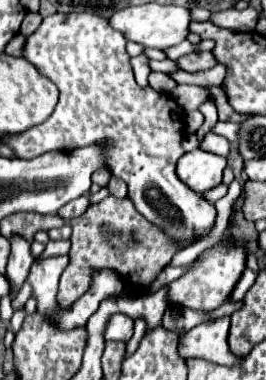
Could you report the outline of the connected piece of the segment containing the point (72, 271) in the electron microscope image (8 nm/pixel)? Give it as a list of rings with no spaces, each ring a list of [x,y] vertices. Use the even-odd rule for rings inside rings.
[[[108,195],[104,201],[90,205],[84,215],[72,219],[70,225],[72,225],[70,263],[60,277],[60,289],[58,289],[58,303],[62,307],[72,305],[90,287],[92,271],[102,267],[116,271],[128,283],[128,287],[134,289],[136,295],[140,295],[178,251],[158,227],[148,223],[134,209],[128,197],[118,199],[114,195]]]

